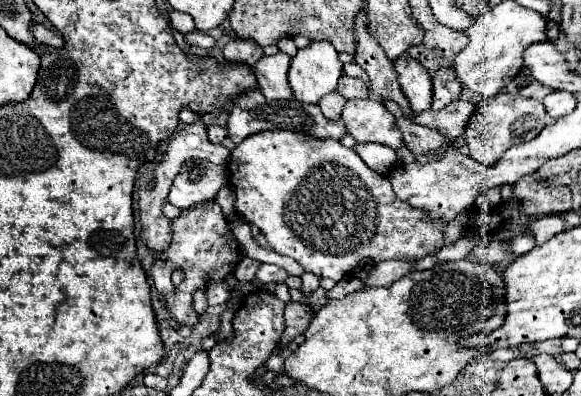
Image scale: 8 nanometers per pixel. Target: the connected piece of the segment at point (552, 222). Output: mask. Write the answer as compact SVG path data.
M547 215L547 217L537 219L527 231L531 231L535 235L535 239L537 239L537 245L541 245L547 239L551 239L553 235L561 233L563 229L565 229L563 217L559 217L559 215Z

